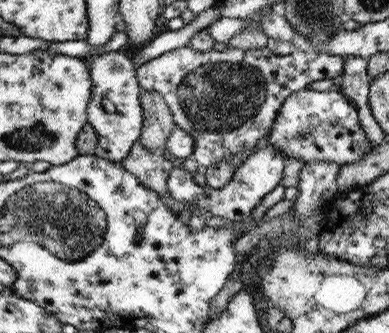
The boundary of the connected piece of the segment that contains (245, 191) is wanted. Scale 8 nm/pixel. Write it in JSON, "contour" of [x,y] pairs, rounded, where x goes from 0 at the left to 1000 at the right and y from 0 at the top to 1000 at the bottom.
{"contour":[[[668,429],[658,438],[658,450],[643,459],[643,468],[607,505],[591,544],[566,568],[550,568],[540,556],[506,553],[499,544],[496,520],[447,495],[432,532],[429,574],[452,604],[463,604],[473,616],[478,607],[494,607],[499,628],[540,634],[545,646],[584,655],[604,676],[620,670],[630,652],[648,646],[648,634],[668,601],[722,556],[735,480],[735,462],[720,456],[710,438]]]}

